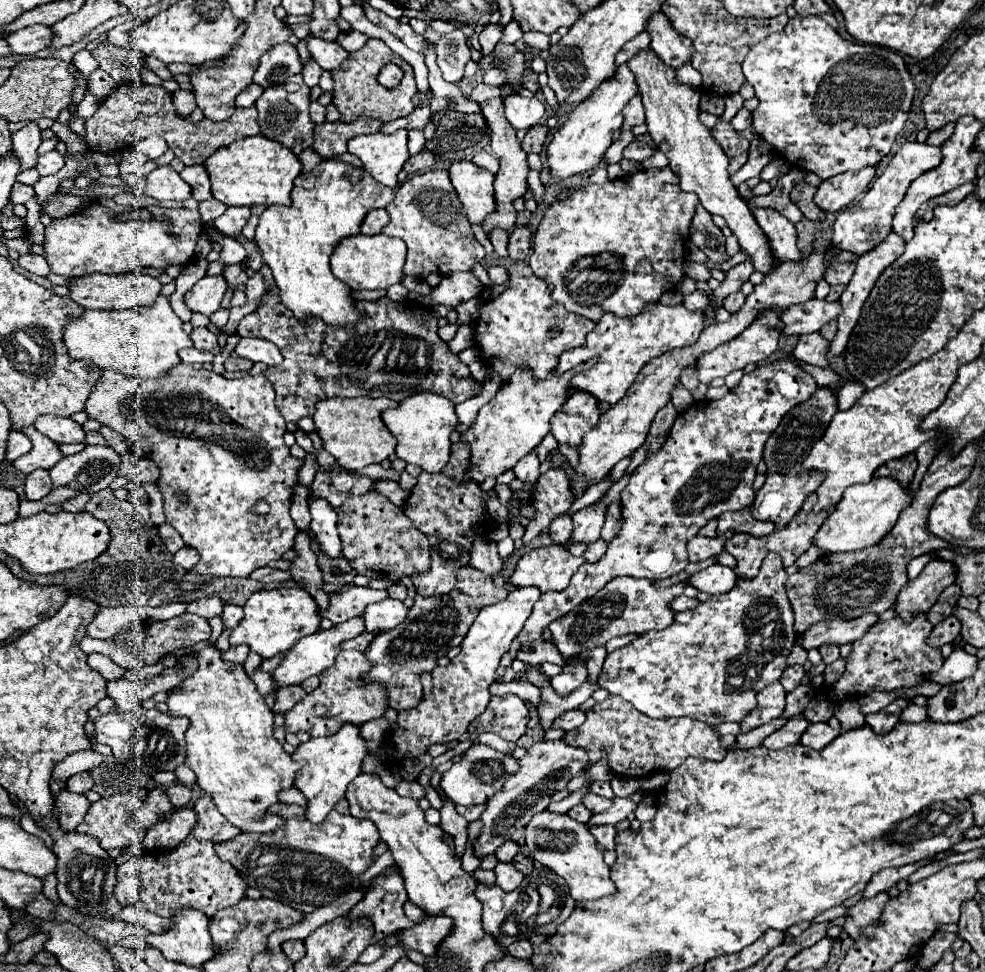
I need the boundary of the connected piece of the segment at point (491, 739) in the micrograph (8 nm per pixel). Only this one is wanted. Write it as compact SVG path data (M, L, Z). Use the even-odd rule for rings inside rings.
M490 732L480 734L478 736L478 741L502 752L503 754L509 754L516 747L516 743L505 741L497 734Z

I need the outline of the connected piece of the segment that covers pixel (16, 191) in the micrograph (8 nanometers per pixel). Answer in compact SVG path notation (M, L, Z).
M20 182L14 184L14 188L12 188L12 202L14 204L26 204L28 200L32 200L32 196L34 196L32 186L26 186L26 184L20 184Z

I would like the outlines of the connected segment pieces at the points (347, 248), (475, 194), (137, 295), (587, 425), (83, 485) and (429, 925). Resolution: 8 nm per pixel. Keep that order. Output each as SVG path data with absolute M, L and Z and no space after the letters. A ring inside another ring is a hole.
M356 234L340 240L336 244L332 256L330 256L330 268L332 274L348 284L350 288L366 288L366 290L386 290L392 284L398 284L402 280L402 266L406 260L406 244L400 238L390 238L386 234Z
M462 160L450 166L450 180L456 188L460 202L466 208L470 224L482 224L488 212L496 208L494 200L494 174L476 166L474 162Z
M130 272L130 274L116 274L116 276L108 276L108 274L88 274L88 276L80 276L80 278L72 278L68 284L70 290L70 298L80 304L82 308L94 308L94 310L126 310L126 308L134 308L134 306L150 306L154 304L156 296L162 290L162 284L158 278L146 276L146 274L138 274L138 272Z
M572 392L560 412L552 416L550 432L558 442L578 448L582 436L590 432L598 420L600 412L596 412L596 400L586 392Z
M92 446L78 454L64 456L52 470L50 478L54 488L70 486L86 494L100 492L116 478L120 468L120 456L110 446Z
M430 916L422 924L416 924L414 928L408 928L400 932L400 940L406 948L418 950L424 956L434 956L440 942L452 932L454 920L446 916Z

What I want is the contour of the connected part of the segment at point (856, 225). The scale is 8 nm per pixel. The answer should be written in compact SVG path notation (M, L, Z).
M906 142L900 146L900 150L892 156L890 164L884 168L884 172L880 174L880 178L876 178L872 182L872 188L868 188L868 192L864 196L860 196L860 200L848 208L842 210L834 222L834 232L832 232L832 240L830 244L840 248L840 250L848 250L856 256L862 256L870 250L874 250L880 242L886 240L886 236L890 234L890 224L892 224L892 216L894 216L894 208L902 202L908 186L922 176L924 172L936 168L942 162L942 152L938 146L930 146L930 144L920 144L920 142Z

